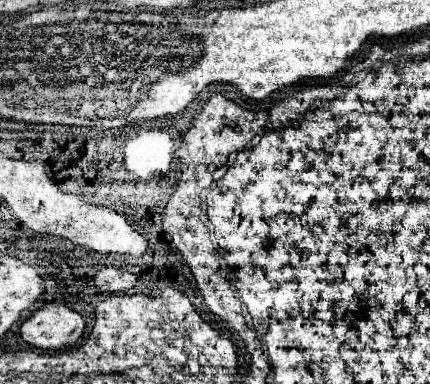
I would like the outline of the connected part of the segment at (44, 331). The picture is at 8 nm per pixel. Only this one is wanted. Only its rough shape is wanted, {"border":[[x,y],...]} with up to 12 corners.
{"border":[[44,304],[20,326],[40,350],[64,350],[84,320],[62,304]]}

